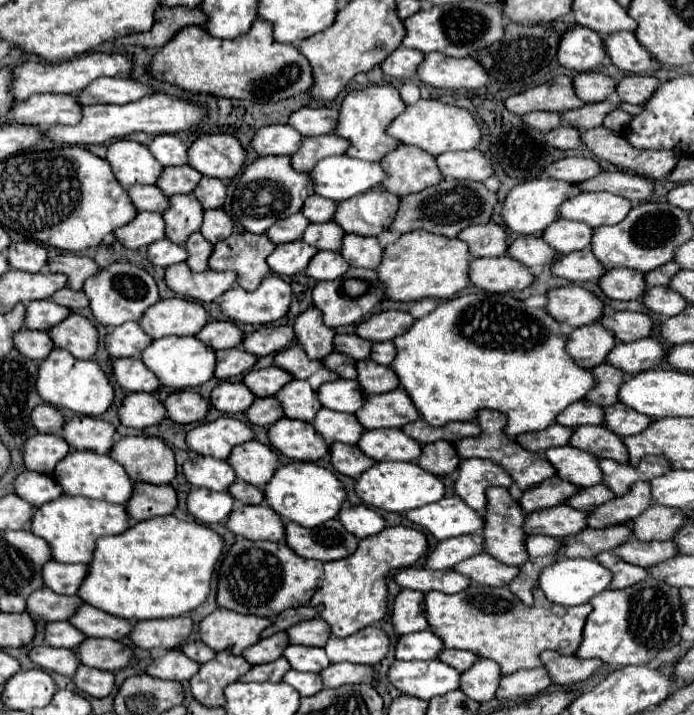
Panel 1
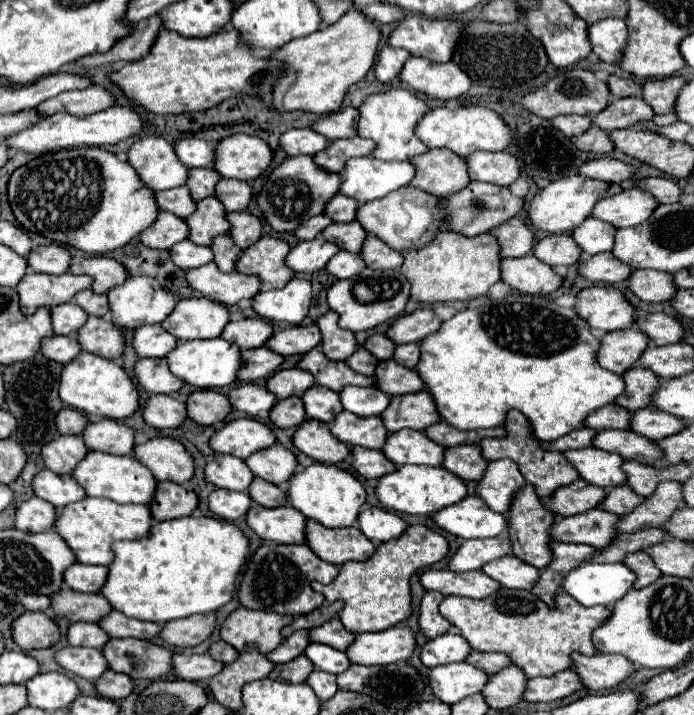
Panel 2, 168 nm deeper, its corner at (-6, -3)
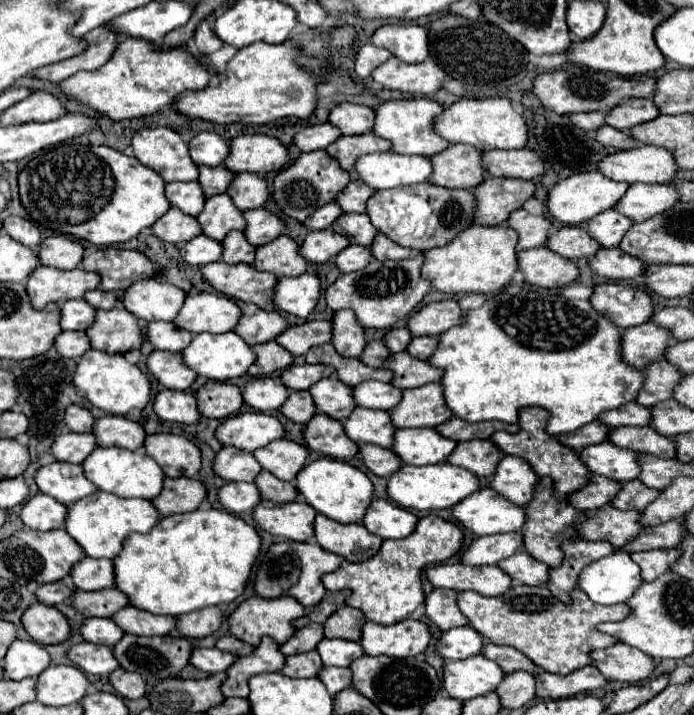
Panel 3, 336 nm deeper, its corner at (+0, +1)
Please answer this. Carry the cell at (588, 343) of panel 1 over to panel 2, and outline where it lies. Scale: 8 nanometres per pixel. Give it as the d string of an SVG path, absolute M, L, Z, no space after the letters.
M639 328L631 330L615 330L607 332L601 338L599 346L599 364L615 374L625 374L629 368L635 366L635 362L641 358L641 354L649 348L647 334L639 332Z

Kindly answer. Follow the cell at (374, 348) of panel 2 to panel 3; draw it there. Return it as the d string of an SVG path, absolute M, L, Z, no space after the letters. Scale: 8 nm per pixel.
M391 328L385 332L385 338L383 338L383 344L391 350L391 352L403 352L407 348L411 340L411 334L407 328Z

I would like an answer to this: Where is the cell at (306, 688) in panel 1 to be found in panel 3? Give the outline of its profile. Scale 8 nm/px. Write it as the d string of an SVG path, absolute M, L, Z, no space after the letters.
M323 668L317 678L325 684L325 688L327 688L327 692L331 696L341 692L343 688L351 688L351 672L349 672L349 668Z

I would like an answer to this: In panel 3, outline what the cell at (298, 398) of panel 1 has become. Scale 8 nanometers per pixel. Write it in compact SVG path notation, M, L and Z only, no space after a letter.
M325 378L309 388L315 408L321 414L327 414L335 420L345 420L349 412L355 408L351 398L351 388L339 382L337 378Z

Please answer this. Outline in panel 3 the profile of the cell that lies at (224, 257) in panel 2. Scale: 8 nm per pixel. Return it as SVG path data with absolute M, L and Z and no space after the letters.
M239 230L229 232L229 236L225 236L225 240L221 244L223 244L221 262L225 262L225 264L241 264L241 262L253 264L253 260L255 260L255 246L251 246L245 240L243 232L239 232Z

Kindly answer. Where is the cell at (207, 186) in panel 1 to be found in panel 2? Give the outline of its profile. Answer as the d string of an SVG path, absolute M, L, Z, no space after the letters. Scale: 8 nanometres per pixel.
M221 180L217 184L217 192L215 196L223 202L227 212L237 212L237 210L247 210L251 196L253 196L253 188L247 182L241 180Z

